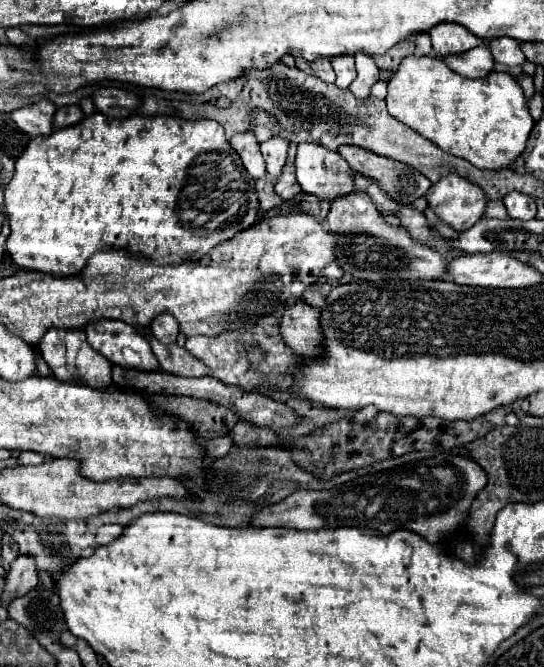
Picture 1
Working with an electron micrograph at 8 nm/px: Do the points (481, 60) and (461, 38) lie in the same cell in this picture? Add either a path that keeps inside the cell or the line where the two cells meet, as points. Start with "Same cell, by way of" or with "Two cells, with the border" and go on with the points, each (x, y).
Two cells, with the border (438, 56), (465, 53), (465, 51), (470, 51), (471, 49), (477, 47), (477, 45), (481, 45), (481, 43), (485, 42)

